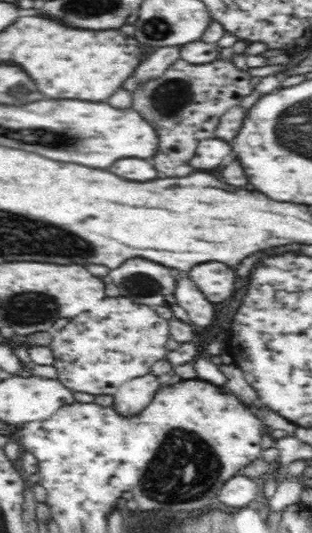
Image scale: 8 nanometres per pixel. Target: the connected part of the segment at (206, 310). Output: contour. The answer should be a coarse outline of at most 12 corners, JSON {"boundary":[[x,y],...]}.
{"boundary":[[186,274],[176,278],[176,304],[192,324],[212,324],[216,308],[204,300]]}

